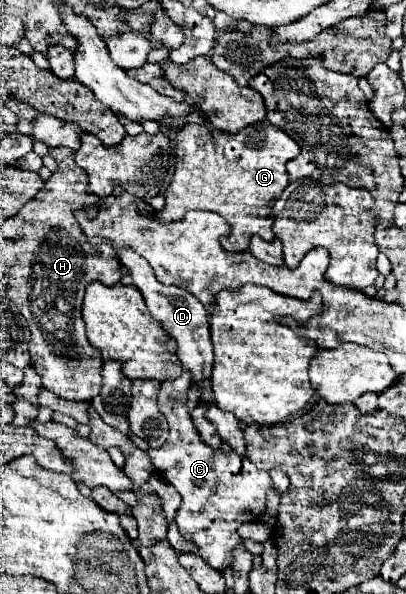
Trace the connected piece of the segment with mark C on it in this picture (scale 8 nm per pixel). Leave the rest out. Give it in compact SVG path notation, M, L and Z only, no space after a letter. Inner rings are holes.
M187 371L177 379L161 383L157 403L159 403L159 411L167 417L169 439L165 441L163 447L149 449L147 452L151 455L151 463L159 471L159 475L163 475L163 479L167 479L181 495L181 507L177 509L177 517L175 517L175 523L177 523L179 531L185 535L185 539L197 543L197 547L199 547L197 553L205 559L205 563L209 567L213 567L217 571L223 571L233 561L235 545L243 543L243 539L237 535L237 529L239 529L241 523L257 521L263 515L267 493L273 489L273 481L271 481L271 475L267 471L257 469L247 457L239 457L233 451L225 453L223 449L211 449L199 439L199 433L193 427L191 417L189 417L187 407L185 407L189 385L191 385L191 375Z

